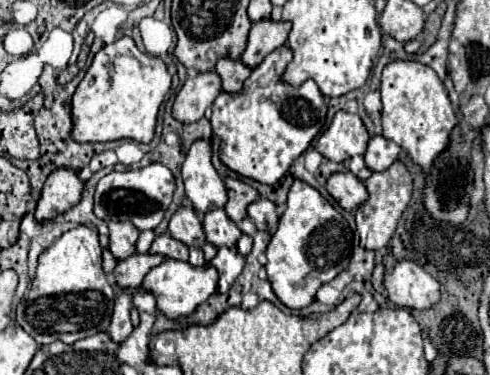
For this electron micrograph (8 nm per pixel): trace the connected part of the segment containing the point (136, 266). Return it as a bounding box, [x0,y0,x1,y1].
[113,252,165,290]

